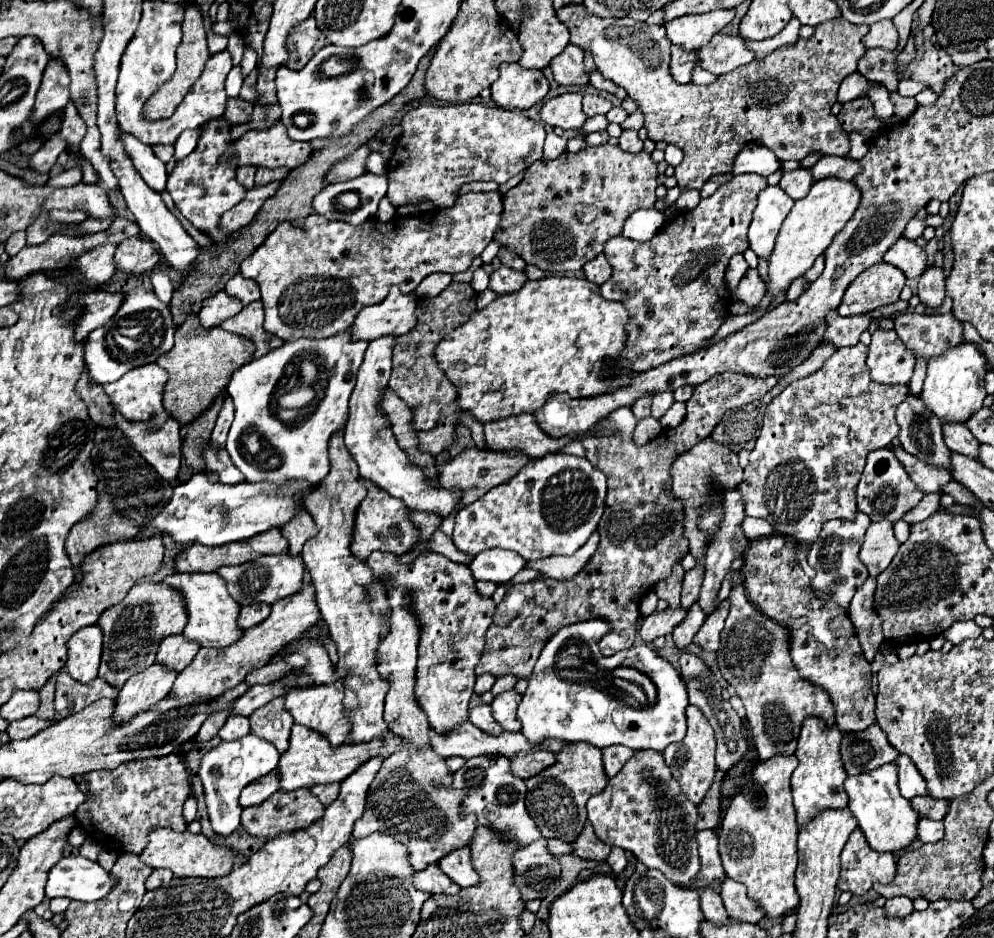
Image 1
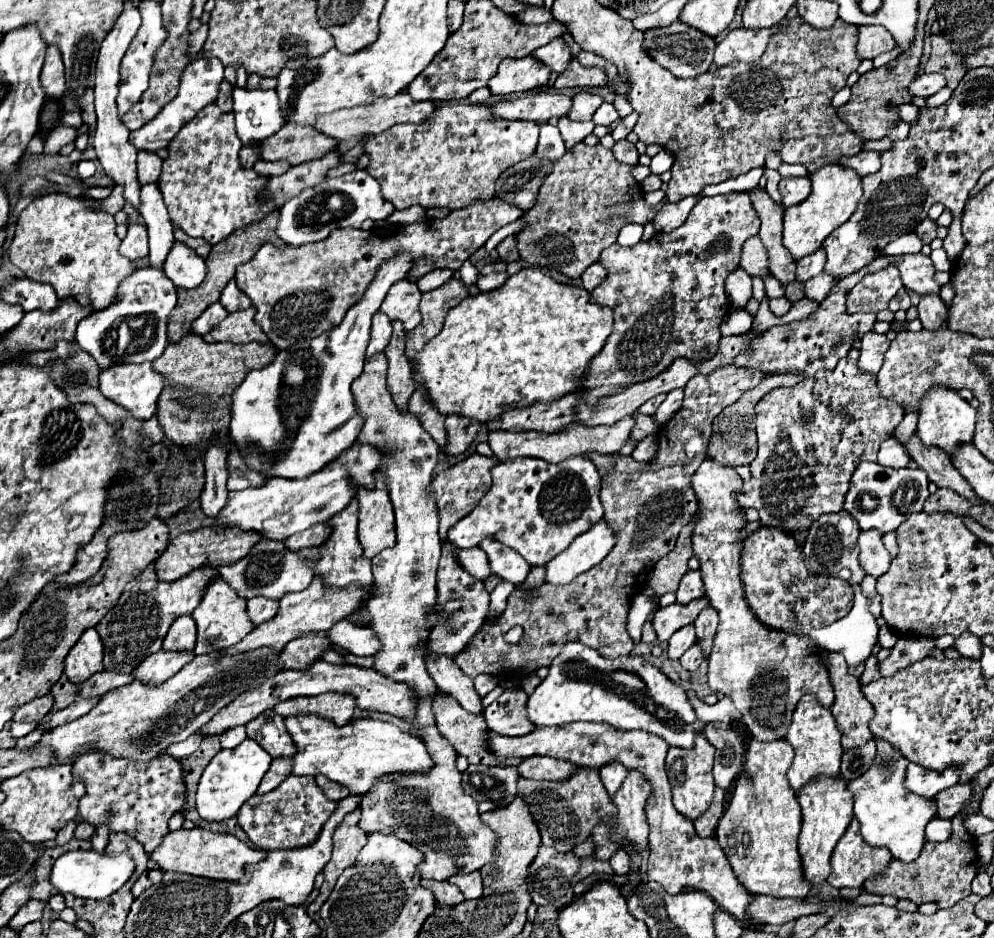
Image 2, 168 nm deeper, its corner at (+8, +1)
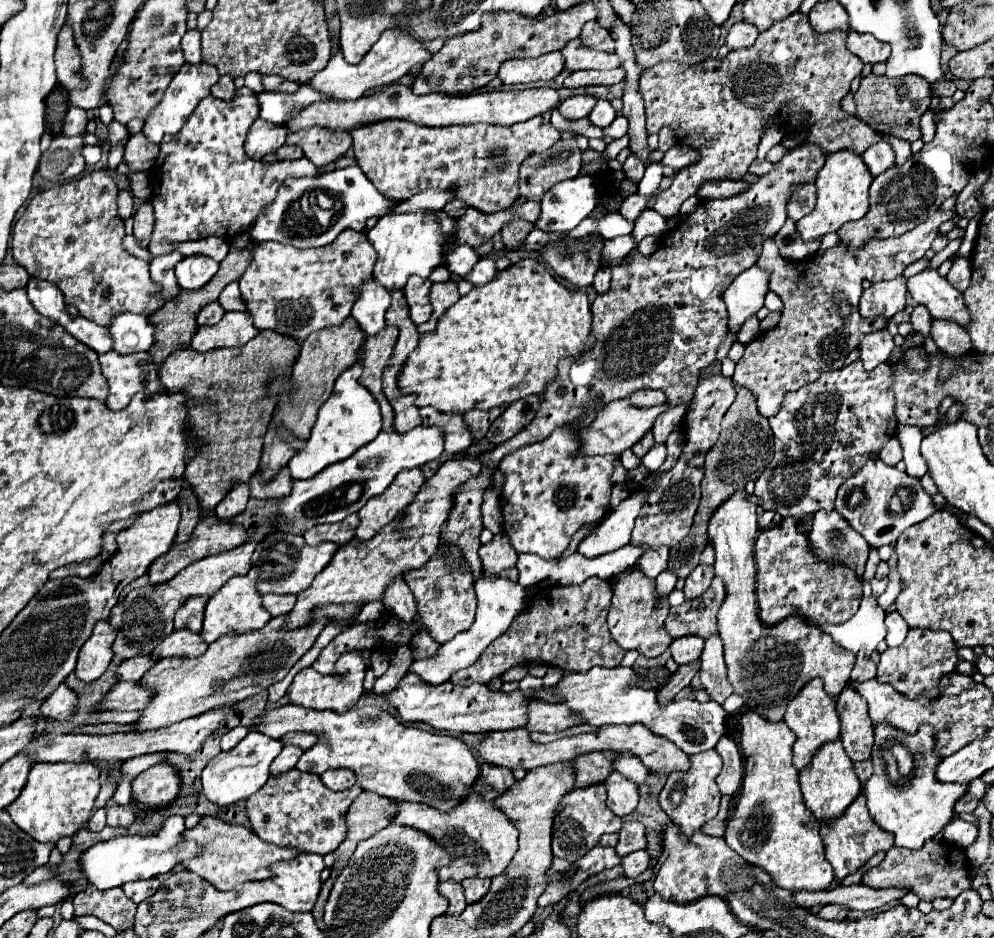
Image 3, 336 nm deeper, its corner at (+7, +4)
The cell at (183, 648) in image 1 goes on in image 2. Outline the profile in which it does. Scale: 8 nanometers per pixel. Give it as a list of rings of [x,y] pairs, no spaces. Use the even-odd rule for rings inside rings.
[[[180,615],[176,619],[164,639],[164,649],[182,649],[182,651],[192,651],[196,643],[196,623],[192,615]]]

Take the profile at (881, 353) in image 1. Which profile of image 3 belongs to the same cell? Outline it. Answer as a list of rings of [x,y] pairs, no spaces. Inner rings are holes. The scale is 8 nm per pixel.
[[[879,330],[879,332],[865,336],[859,348],[861,348],[861,362],[865,370],[873,370],[881,362],[889,360],[895,344],[893,344],[893,336],[887,330]]]

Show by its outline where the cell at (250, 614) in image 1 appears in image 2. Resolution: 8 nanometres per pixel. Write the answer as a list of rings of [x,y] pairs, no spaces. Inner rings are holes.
[[[254,597],[248,601],[248,617],[256,625],[270,621],[276,613],[278,613],[278,601],[272,601],[266,597]]]

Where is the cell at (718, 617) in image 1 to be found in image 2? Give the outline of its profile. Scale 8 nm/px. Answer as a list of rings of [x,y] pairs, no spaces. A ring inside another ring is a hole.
[[[696,643],[694,647],[690,647],[682,657],[680,657],[680,665],[686,671],[696,671],[702,663],[702,651],[700,651],[700,643]]]

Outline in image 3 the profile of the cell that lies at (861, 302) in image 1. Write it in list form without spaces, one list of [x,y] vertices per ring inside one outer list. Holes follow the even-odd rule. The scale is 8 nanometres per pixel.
[[[905,276],[875,282],[867,290],[863,290],[863,296],[859,300],[859,312],[861,316],[867,318],[873,316],[891,318],[895,312],[905,308],[905,292],[907,292]]]

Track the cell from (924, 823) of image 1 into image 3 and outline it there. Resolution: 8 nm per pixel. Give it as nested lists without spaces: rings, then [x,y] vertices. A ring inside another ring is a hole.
[[[955,816],[953,820],[949,820],[949,824],[945,824],[941,834],[943,834],[943,840],[949,842],[951,846],[967,848],[977,838],[977,826],[973,826],[969,822],[965,822],[963,818]]]

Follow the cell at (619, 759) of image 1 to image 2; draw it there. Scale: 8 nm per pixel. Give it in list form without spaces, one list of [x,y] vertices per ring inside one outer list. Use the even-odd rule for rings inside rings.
[[[612,763],[612,767],[604,767],[600,769],[600,777],[602,777],[602,783],[608,791],[608,795],[616,795],[616,791],[622,787],[624,779],[626,779],[626,773],[624,767],[620,767],[620,763]]]

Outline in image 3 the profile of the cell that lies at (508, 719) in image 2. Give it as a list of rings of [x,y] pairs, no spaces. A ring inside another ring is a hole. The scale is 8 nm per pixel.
[[[539,698],[527,702],[527,732],[559,732],[573,724],[581,724],[581,720],[563,704],[549,704]]]

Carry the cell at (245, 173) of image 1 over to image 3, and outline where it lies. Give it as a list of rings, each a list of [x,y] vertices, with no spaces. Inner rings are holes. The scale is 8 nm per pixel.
[[[255,120],[253,126],[247,132],[247,140],[245,140],[245,152],[249,158],[253,160],[261,160],[265,154],[275,152],[277,148],[281,148],[285,144],[285,136],[287,136],[287,128],[285,126],[277,126],[271,122],[263,122],[263,120]]]

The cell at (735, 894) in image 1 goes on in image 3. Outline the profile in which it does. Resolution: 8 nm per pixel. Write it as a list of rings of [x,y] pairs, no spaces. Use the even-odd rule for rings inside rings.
[[[865,884],[859,886],[835,886],[829,890],[819,890],[819,892],[795,892],[793,900],[805,908],[805,910],[815,910],[825,904],[835,904],[843,906],[849,910],[873,910],[881,908],[893,900],[899,900],[907,890],[901,888],[885,888],[885,890],[875,890]]]

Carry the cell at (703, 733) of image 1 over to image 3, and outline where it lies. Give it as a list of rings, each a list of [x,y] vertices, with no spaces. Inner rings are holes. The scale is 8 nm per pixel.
[[[709,750],[697,756],[689,756],[689,760],[691,760],[689,772],[671,772],[667,776],[663,790],[657,796],[659,806],[671,820],[679,824],[685,838],[689,838],[695,830],[699,830],[705,824],[705,820],[715,818],[719,810],[719,800],[721,800],[721,792],[715,784],[715,778],[721,770],[721,756],[715,750]]]

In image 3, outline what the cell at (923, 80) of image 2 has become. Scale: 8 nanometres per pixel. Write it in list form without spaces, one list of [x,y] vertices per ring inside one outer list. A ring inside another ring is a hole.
[[[941,80],[941,84],[931,84],[931,92],[937,96],[953,96],[955,82],[953,80]]]

